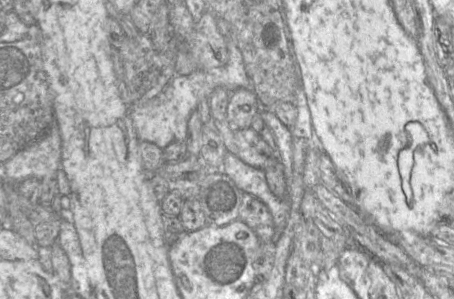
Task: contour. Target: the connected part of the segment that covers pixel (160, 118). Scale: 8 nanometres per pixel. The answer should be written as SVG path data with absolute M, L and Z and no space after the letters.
M219 18L218 27L227 43L229 54L227 63L209 70L198 69L186 76L175 75L154 98L146 102L134 102L133 105L130 105L129 115L139 140L154 143L161 149L175 141L185 142L190 115L197 110L199 102L208 99L216 88L222 87L229 92L239 88L252 89L252 82L246 73L242 53L229 24Z

